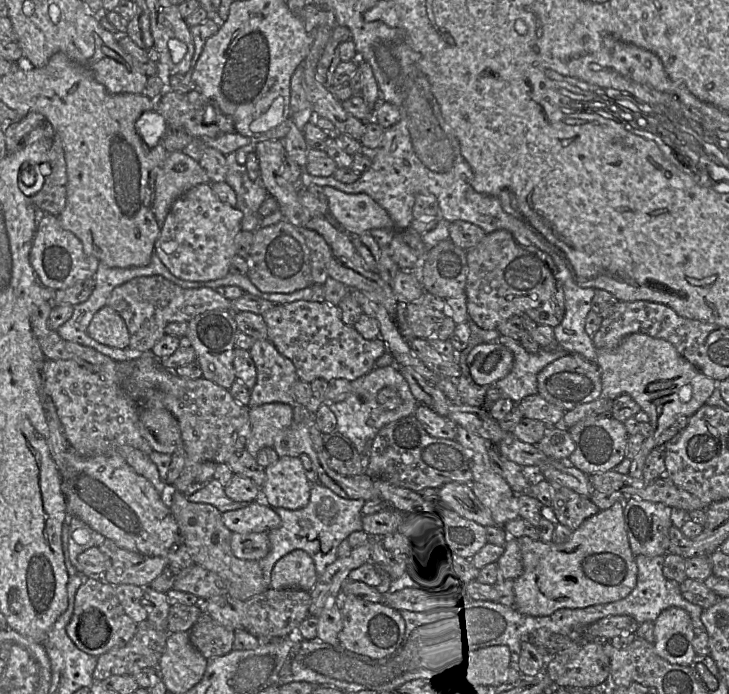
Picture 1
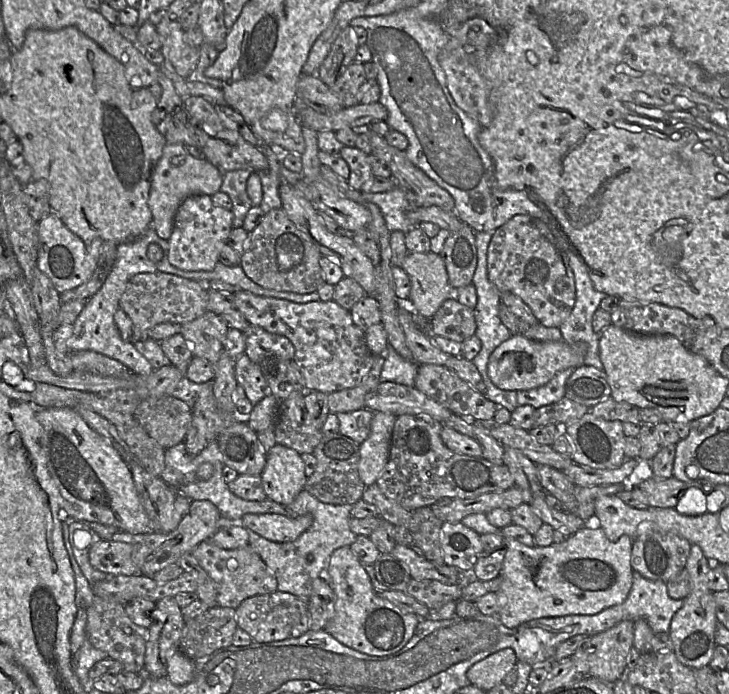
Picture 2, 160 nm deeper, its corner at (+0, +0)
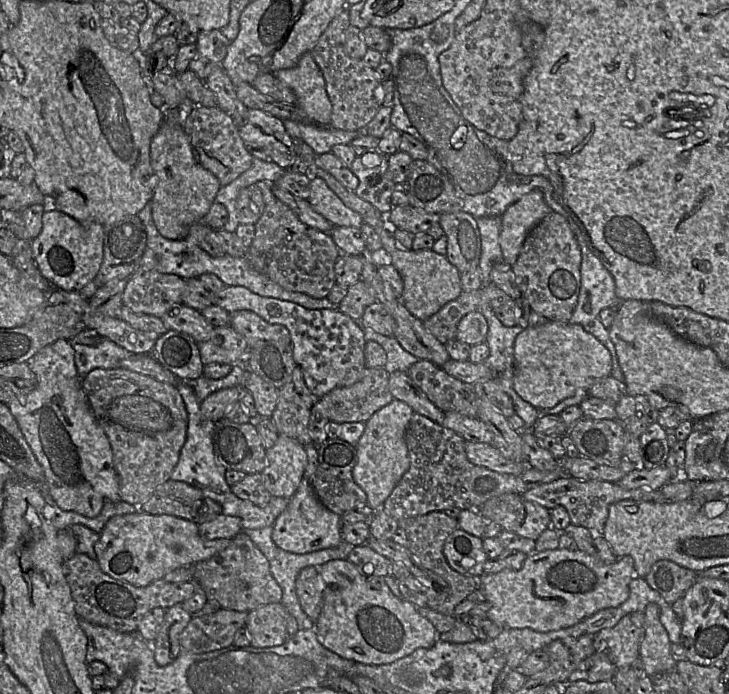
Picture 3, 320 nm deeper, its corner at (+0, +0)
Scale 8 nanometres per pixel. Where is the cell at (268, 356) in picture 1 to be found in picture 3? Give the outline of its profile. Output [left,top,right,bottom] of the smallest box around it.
[230,310,291,348]

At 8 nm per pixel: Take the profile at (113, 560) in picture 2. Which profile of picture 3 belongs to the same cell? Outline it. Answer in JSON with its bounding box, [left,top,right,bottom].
[95,511,231,587]

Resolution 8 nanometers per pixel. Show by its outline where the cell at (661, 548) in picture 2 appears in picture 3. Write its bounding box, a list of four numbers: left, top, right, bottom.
[644,560,698,606]

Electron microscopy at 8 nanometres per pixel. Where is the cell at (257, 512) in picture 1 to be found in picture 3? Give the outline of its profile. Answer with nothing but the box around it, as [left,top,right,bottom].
[272,477,342,554]

